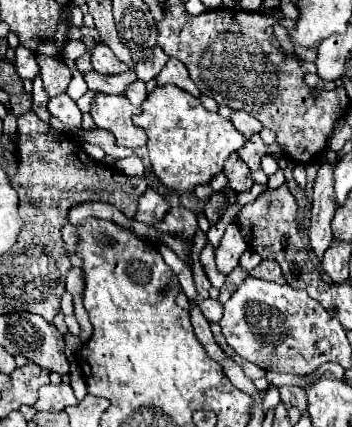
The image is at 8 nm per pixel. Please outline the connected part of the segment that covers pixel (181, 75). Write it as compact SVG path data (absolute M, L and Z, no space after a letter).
M170 58L168 64L162 68L162 72L156 78L156 86L164 86L164 84L174 84L174 86L190 92L192 96L200 96L196 84L190 80L190 76L188 76L188 72L180 60Z

